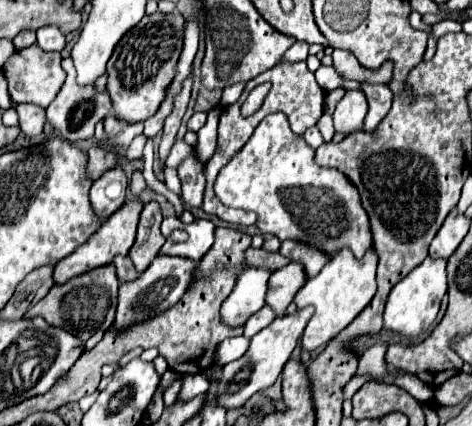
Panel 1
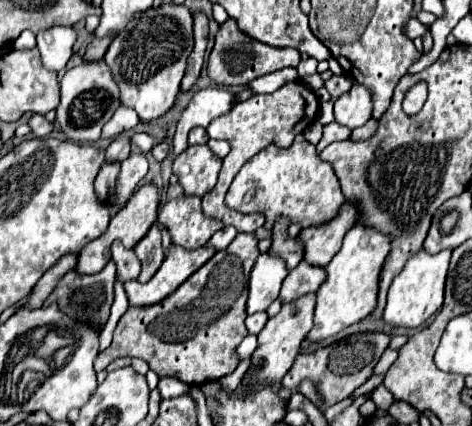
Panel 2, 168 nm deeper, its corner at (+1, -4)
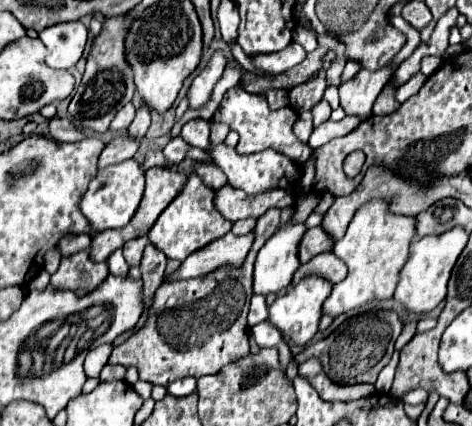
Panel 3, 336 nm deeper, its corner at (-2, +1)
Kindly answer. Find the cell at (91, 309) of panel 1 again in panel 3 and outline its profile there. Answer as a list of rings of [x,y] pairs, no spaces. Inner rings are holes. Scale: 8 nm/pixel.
[[[78,251],[70,257],[62,257],[58,271],[52,275],[56,289],[70,289],[74,293],[90,293],[108,275],[106,263],[94,263],[88,251]]]

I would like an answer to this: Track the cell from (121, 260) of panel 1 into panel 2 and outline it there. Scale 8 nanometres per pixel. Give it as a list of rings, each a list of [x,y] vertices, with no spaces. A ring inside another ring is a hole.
[[[121,242],[113,244],[113,260],[117,262],[117,280],[127,282],[127,280],[137,280],[141,272],[139,258],[135,256],[133,250],[127,250],[121,246]]]

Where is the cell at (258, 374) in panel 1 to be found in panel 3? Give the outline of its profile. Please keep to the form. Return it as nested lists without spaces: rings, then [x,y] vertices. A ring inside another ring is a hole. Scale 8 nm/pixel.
[[[318,275],[304,277],[302,281],[292,285],[290,291],[286,291],[282,297],[278,297],[270,305],[268,321],[276,329],[280,329],[290,343],[298,343],[298,345],[308,343],[316,335],[316,329],[318,329],[318,323],[320,323],[320,317],[322,317],[322,303],[330,295],[330,289],[332,289],[332,283],[326,281],[324,277],[318,277]]]

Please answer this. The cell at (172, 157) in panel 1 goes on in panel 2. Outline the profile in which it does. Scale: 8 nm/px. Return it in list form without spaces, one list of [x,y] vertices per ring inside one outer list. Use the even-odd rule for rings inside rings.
[[[205,88],[193,96],[189,106],[183,110],[181,120],[177,122],[177,132],[173,136],[173,154],[179,156],[189,144],[187,144],[187,134],[191,128],[197,124],[209,124],[211,120],[227,114],[231,106],[235,104],[235,96],[229,90],[223,88]]]

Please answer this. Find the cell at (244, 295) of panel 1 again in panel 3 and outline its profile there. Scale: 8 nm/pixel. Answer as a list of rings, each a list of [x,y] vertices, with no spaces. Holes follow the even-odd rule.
[[[290,219],[286,225],[282,225],[282,227],[264,243],[264,247],[258,251],[256,265],[254,265],[254,293],[258,293],[258,295],[278,293],[278,291],[286,289],[286,287],[292,283],[292,277],[294,277],[296,269],[300,267],[298,245],[300,245],[304,233],[306,233],[306,225],[304,225],[304,223],[292,223],[292,219]]]

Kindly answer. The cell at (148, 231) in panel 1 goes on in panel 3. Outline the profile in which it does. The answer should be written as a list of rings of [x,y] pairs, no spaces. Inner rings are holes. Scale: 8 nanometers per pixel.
[[[148,243],[144,249],[144,255],[142,255],[140,271],[142,271],[142,281],[144,281],[144,305],[146,305],[146,313],[148,313],[154,293],[164,281],[166,255],[162,255],[162,251],[158,251],[152,243]]]

